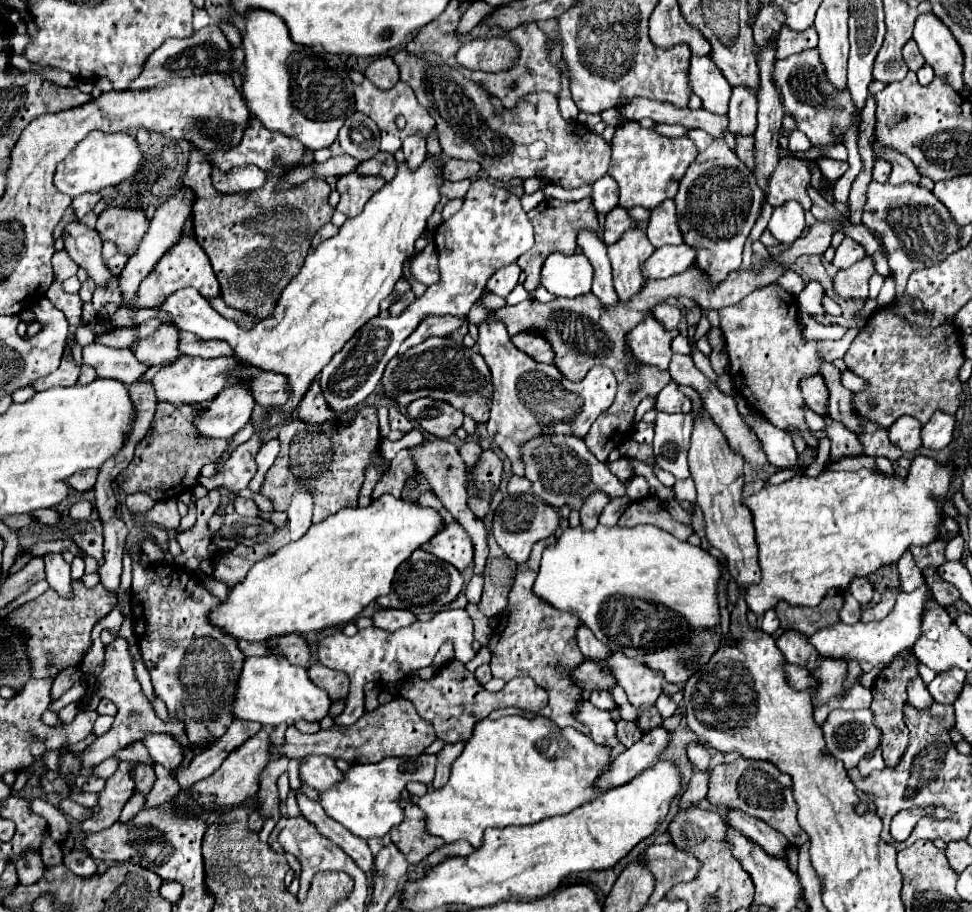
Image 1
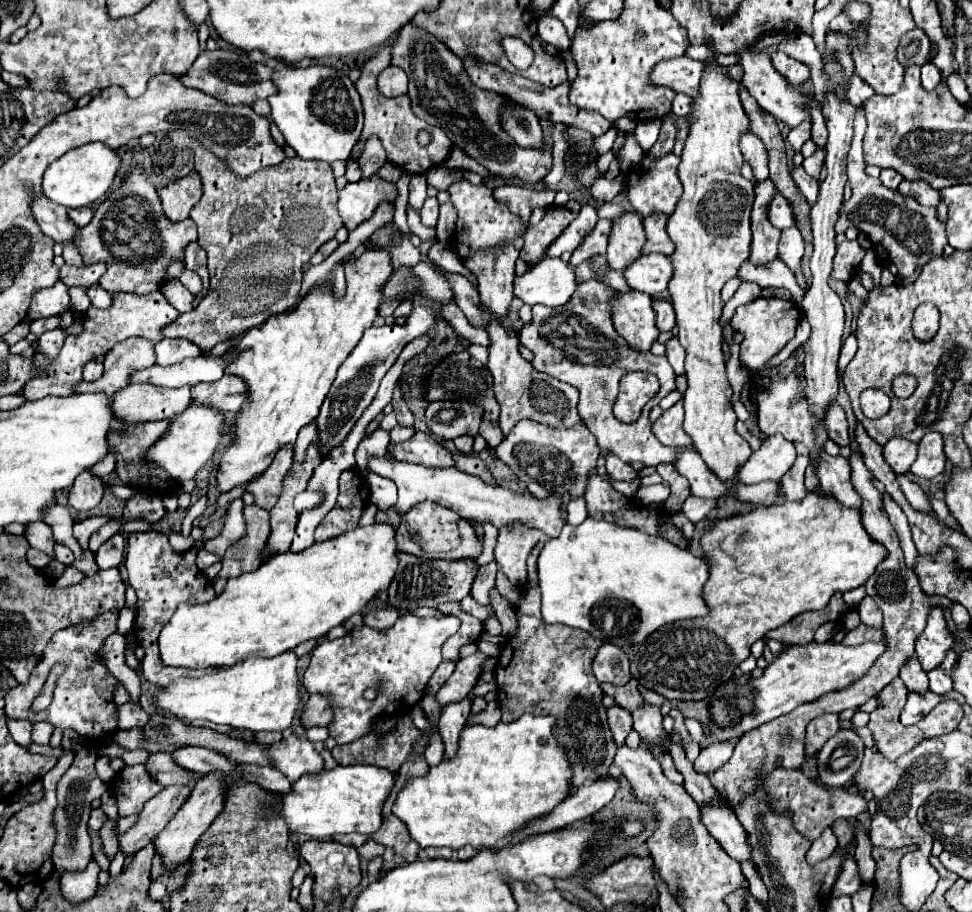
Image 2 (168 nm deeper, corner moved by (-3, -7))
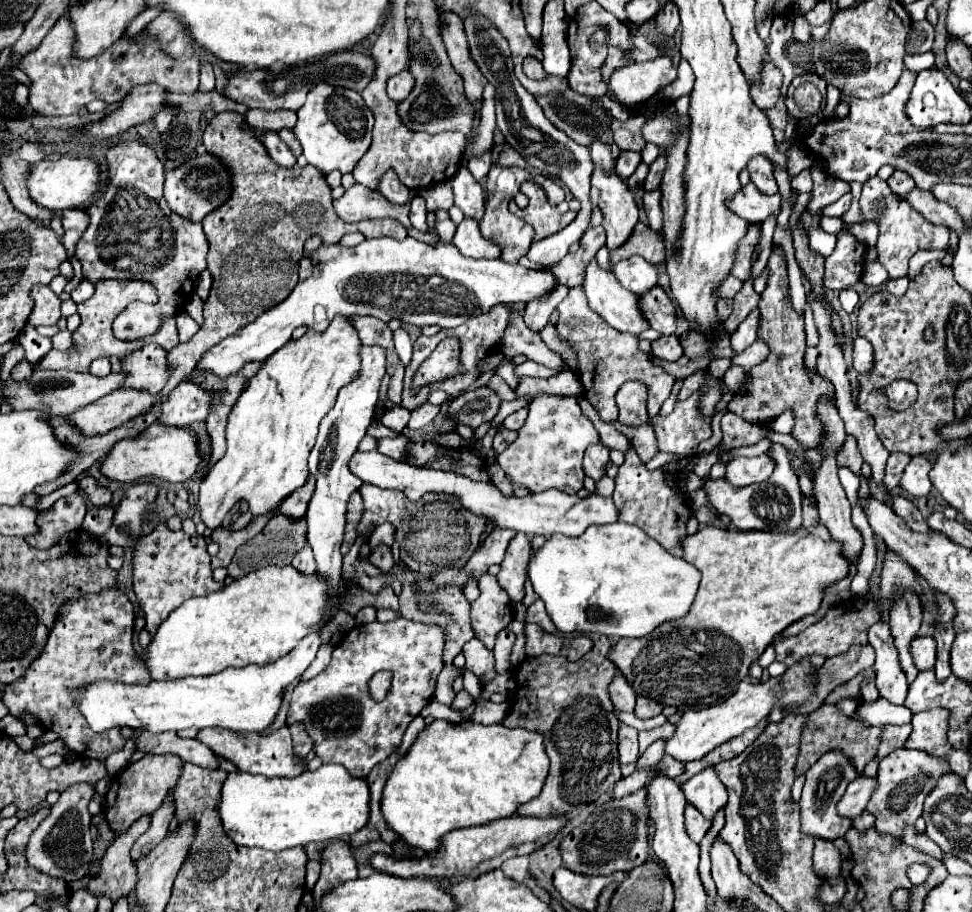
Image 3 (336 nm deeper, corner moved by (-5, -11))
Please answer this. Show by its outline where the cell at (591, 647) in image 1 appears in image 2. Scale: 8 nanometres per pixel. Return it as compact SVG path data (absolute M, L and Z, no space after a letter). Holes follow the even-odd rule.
M604 643L594 657L594 675L600 683L626 685L630 681L626 653L610 643Z

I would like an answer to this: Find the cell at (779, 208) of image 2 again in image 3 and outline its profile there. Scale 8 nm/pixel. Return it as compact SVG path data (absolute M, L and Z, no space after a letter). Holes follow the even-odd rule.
M748 183L740 189L740 193L736 193L732 203L728 203L728 205L742 219L746 219L750 223L764 223L768 217L780 215L780 203L782 203L780 193L764 195L752 183Z

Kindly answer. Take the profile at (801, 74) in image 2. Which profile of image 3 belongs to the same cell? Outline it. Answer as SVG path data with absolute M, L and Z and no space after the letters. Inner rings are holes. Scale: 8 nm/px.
M766 61L764 65L764 77L760 85L752 85L752 101L760 107L760 109L770 109L776 105L776 101L780 99L782 93L782 73L780 69L772 63Z

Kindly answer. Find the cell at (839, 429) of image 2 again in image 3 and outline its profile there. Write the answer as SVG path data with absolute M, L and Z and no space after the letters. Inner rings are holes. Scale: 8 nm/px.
M846 435L846 441L844 441L842 449L838 451L838 467L848 467L856 475L860 475L862 463L864 463L864 459L860 457L860 449L856 445L856 439L852 435Z

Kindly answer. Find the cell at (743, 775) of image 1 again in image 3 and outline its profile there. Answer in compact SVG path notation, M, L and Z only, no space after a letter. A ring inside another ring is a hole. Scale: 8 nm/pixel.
M860 775L856 781L852 781L848 785L846 793L842 795L842 799L836 805L838 815L840 817L846 817L846 819L858 817L866 809L866 803L868 803L874 787L876 787L876 781L874 779L868 779L864 775Z

